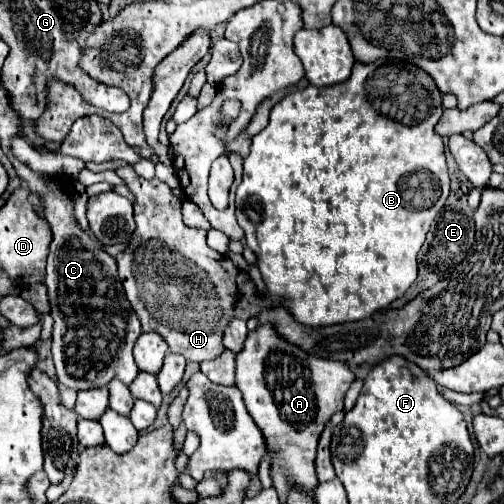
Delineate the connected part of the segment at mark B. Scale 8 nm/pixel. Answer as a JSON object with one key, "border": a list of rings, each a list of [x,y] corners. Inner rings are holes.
{"border":[[[372,62],[372,64],[356,64],[348,82],[316,88],[308,86],[304,90],[292,90],[292,94],[284,96],[270,112],[268,126],[252,138],[250,154],[244,158],[244,180],[236,190],[236,220],[244,230],[246,246],[258,258],[258,270],[266,284],[266,290],[278,298],[282,298],[280,306],[286,308],[298,324],[304,326],[334,326],[346,322],[358,322],[374,312],[386,308],[396,298],[404,296],[406,290],[418,276],[418,260],[416,254],[426,240],[426,232],[442,210],[448,190],[450,178],[446,172],[444,158],[444,142],[434,132],[436,122],[442,116],[442,94],[436,90],[436,84],[428,78],[428,74],[420,72],[420,68],[408,62]]]}

